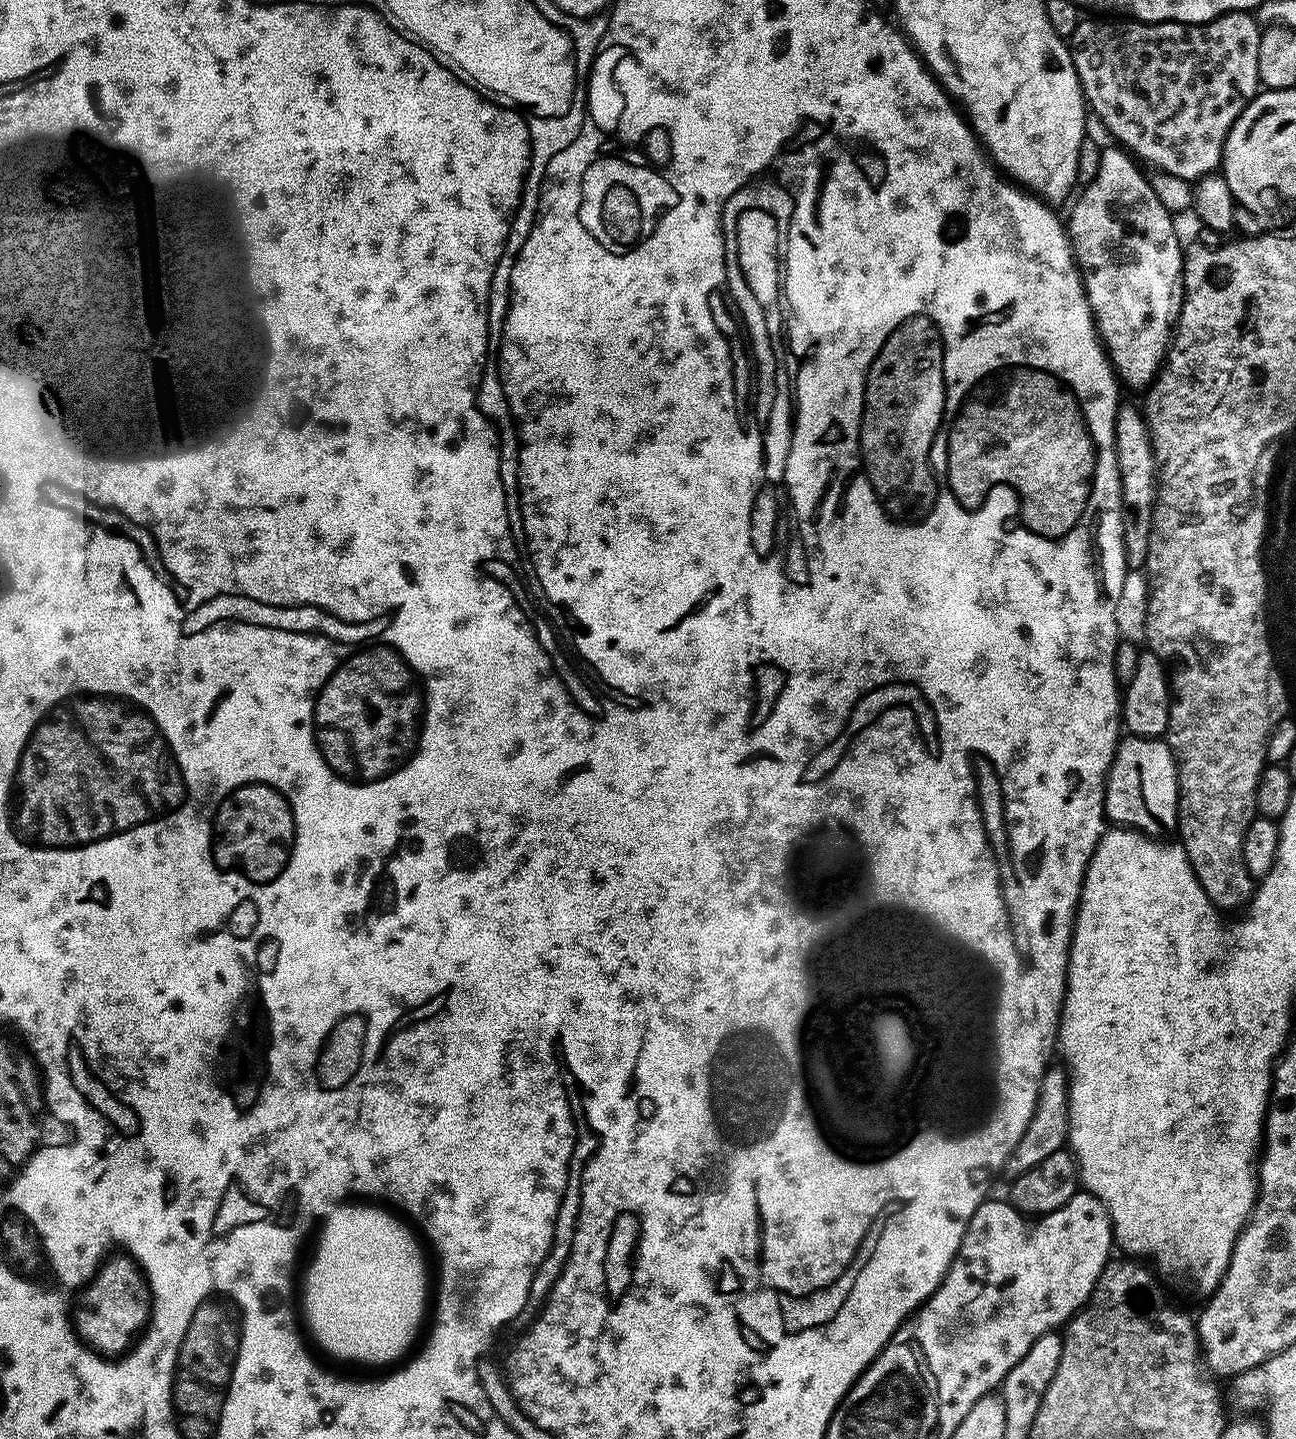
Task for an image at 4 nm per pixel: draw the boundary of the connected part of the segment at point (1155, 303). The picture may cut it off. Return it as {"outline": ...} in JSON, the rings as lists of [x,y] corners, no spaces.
{"outline":[[[1111,147],[1101,151],[1098,174],[1083,185],[1081,192],[1084,193],[1075,197],[1076,205],[1066,216],[1066,227],[1104,351],[1108,353],[1108,359],[1125,389],[1144,390],[1155,380],[1168,350],[1174,317],[1181,302],[1178,289],[1182,284],[1185,249],[1180,248],[1180,240],[1176,237],[1173,213],[1158,202],[1151,179],[1140,173],[1141,165],[1123,147]]]}

